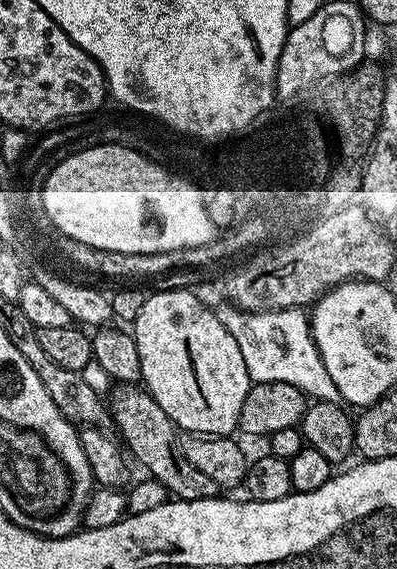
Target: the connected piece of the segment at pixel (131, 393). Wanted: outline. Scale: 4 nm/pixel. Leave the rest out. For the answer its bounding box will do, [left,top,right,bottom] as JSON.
[108,383,220,501]

